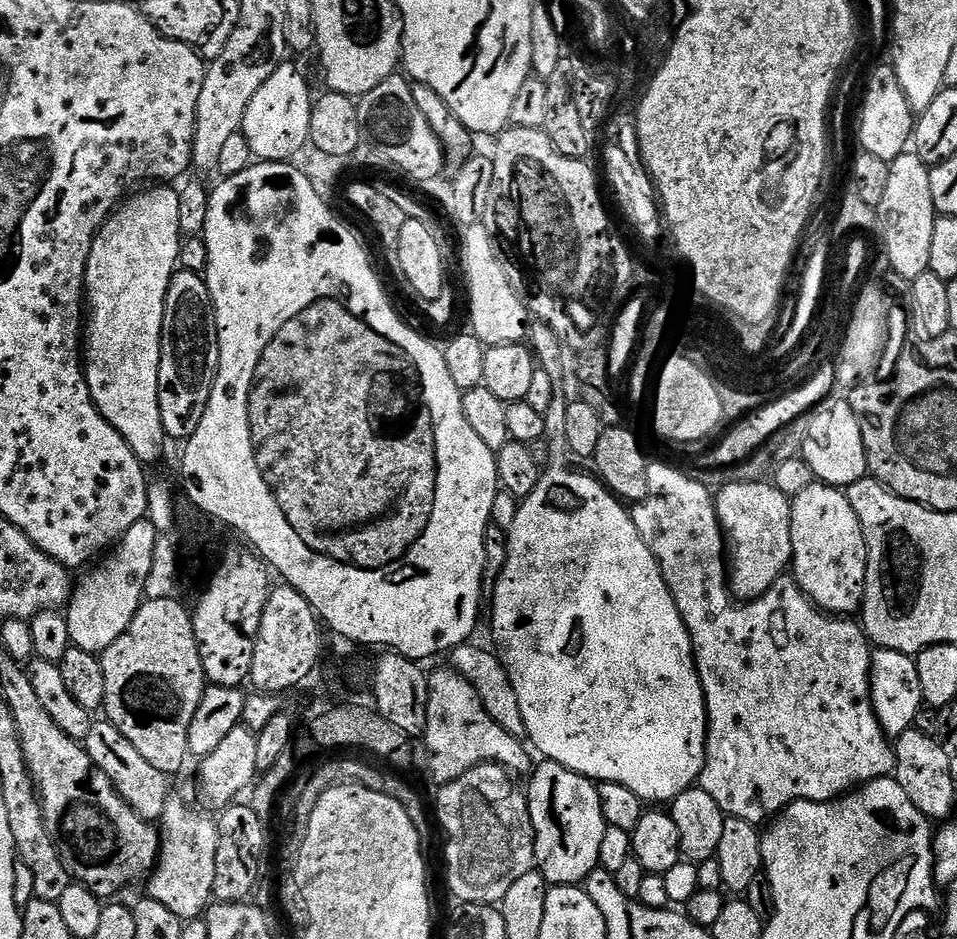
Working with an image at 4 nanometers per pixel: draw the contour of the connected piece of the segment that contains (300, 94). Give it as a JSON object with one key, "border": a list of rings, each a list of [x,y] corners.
{"border":[[[292,62],[281,64],[254,98],[250,98],[250,106],[246,106],[243,134],[246,142],[250,142],[253,157],[260,162],[288,162],[295,152],[303,150],[309,143],[310,118],[314,101],[314,93],[308,89],[308,80],[292,65]]]}

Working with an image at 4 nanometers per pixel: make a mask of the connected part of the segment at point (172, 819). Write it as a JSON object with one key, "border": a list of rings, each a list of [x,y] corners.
{"border":[[[173,795],[160,815],[160,858],[147,877],[147,899],[162,902],[166,910],[174,910],[185,922],[201,919],[214,897],[214,862],[218,858],[217,821],[182,797]]]}

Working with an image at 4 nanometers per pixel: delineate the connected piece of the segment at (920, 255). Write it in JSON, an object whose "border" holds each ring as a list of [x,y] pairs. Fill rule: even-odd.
{"border":[[[905,150],[898,158],[890,161],[890,179],[884,191],[882,202],[875,208],[877,214],[876,232],[884,243],[888,264],[904,279],[910,282],[918,274],[929,272],[930,233],[934,231],[937,212],[933,195],[930,194],[930,165],[914,150]]]}

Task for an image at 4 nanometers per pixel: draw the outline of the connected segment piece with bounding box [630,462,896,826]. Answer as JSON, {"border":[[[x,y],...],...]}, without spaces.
{"border":[[[649,463],[648,481],[646,482],[646,498],[637,500],[631,505],[630,515],[638,534],[642,534],[642,542],[650,546],[650,554],[660,564],[662,578],[674,598],[674,606],[678,606],[678,614],[682,614],[682,622],[690,634],[690,642],[696,659],[698,678],[702,682],[704,701],[708,711],[708,741],[706,742],[706,758],[704,768],[700,771],[698,787],[706,790],[714,802],[724,811],[725,817],[733,820],[745,820],[757,826],[771,821],[773,817],[784,811],[788,805],[799,800],[829,802],[843,797],[845,794],[870,783],[871,780],[882,780],[891,777],[896,771],[896,750],[893,741],[882,730],[878,718],[874,714],[872,695],[870,694],[870,670],[872,669],[873,645],[868,633],[852,618],[837,618],[812,603],[809,596],[796,585],[791,575],[781,576],[770,590],[751,602],[738,602],[728,586],[728,570],[726,567],[726,541],[724,531],[720,528],[720,520],[716,517],[716,501],[713,493],[705,484],[701,484],[695,475],[687,476],[668,464]]]}

